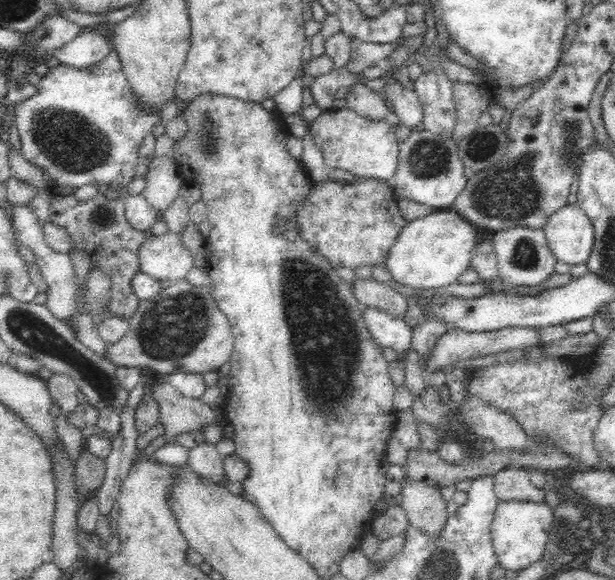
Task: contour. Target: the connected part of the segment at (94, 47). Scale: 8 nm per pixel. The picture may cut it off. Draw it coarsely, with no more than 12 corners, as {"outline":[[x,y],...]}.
{"outline":[[83,29],[53,52],[51,64],[89,68],[111,52],[105,36]]}

